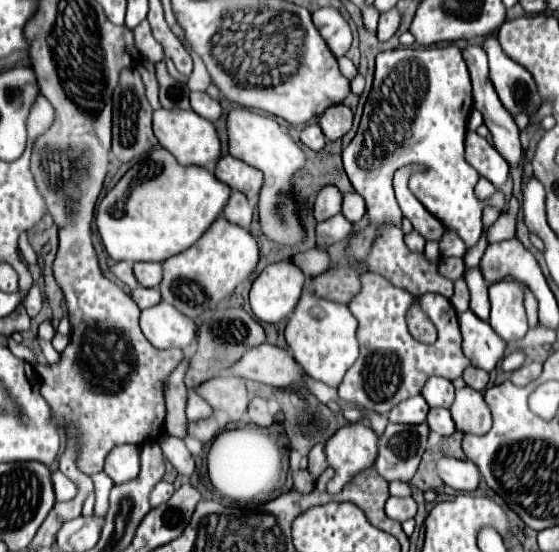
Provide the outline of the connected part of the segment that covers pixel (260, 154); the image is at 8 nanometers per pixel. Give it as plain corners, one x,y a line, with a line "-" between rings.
231,109
227,115
227,137
229,137
229,155
245,161
247,165
263,173
263,187
259,195
259,217
263,233
281,245
297,245
303,241
305,233
299,223
293,195
291,195
291,177
305,163
305,153
299,145
281,129
281,125
255,111

